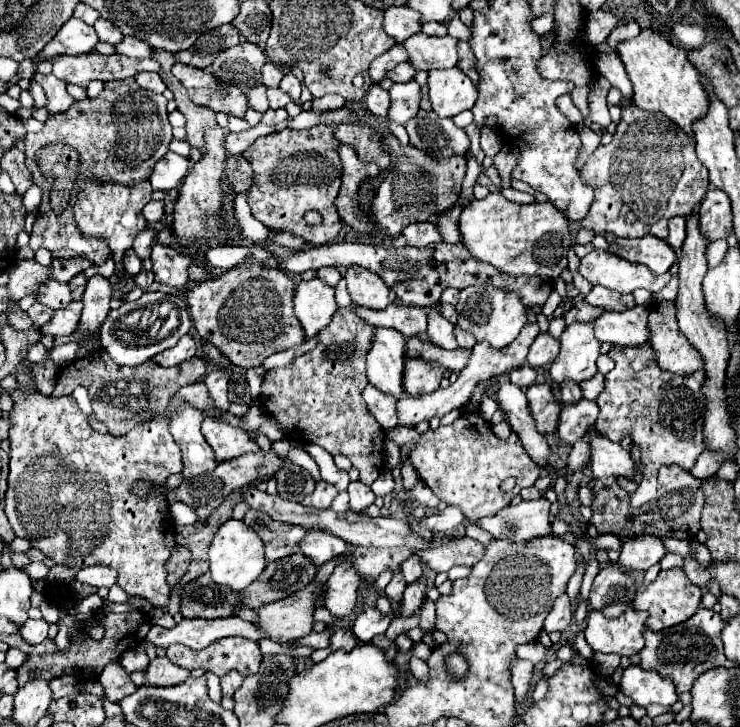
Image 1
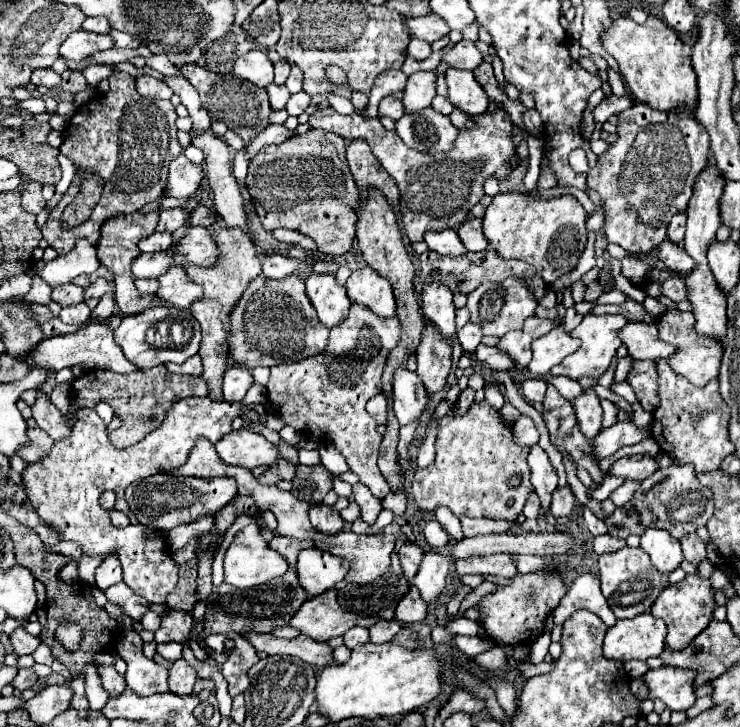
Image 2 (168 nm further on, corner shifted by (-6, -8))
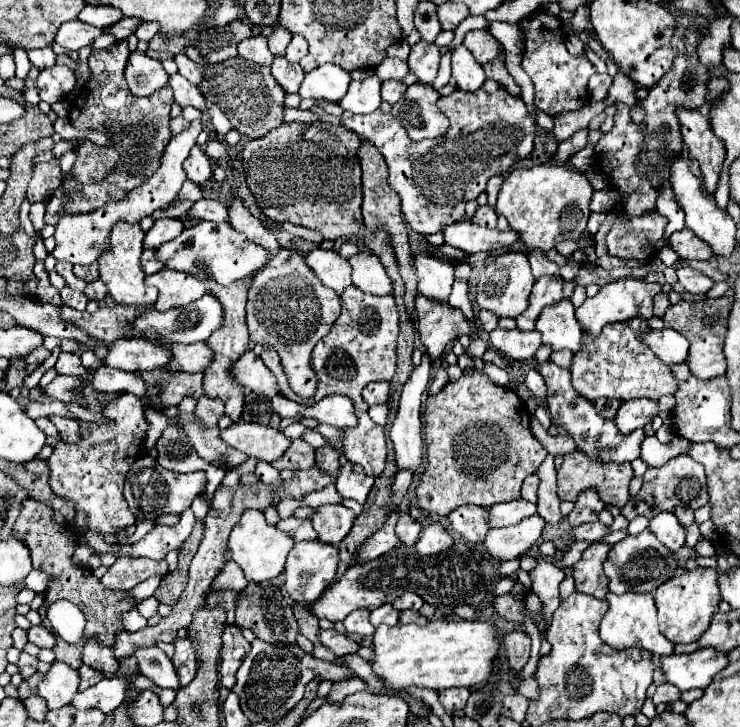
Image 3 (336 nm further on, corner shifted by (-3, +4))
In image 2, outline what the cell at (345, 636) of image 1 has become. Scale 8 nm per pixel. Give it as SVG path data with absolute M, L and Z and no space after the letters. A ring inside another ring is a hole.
M354 626L350 628L346 634L344 634L344 644L352 650L360 644L366 644L370 642L370 634L368 634L368 628L362 628L362 626Z

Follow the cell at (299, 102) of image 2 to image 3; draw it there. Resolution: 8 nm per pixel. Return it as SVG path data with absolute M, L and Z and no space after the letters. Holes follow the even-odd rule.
M325 64L305 74L305 80L297 94L301 98L327 98L337 102L345 96L349 82L349 72L335 64Z

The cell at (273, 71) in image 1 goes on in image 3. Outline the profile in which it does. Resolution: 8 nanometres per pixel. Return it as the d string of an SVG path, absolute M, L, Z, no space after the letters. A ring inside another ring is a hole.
M275 28L275 32L267 40L269 40L269 50L273 56L285 56L285 48L291 40L291 34L283 28Z

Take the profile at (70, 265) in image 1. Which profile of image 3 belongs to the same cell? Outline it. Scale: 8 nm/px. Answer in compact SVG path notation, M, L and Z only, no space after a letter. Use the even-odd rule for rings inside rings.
M91 264L91 266L75 266L75 276L85 280L85 282L91 282L95 278L99 278L99 272L97 272L97 264Z

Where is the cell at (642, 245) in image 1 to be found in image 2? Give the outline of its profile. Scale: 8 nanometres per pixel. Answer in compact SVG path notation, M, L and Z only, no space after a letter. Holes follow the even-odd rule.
M664 240L660 246L658 246L658 260L664 262L670 270L682 270L682 272L690 272L696 262L684 252L684 248L680 248L678 244L670 242L670 240Z

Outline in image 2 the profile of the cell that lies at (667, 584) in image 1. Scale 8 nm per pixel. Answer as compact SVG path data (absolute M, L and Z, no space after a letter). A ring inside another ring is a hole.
M688 574L682 582L678 584L670 584L654 602L652 606L652 616L662 618L668 626L668 636L666 636L666 644L672 650L682 650L686 648L702 630L708 628L712 614L716 610L716 602L714 602L714 590L710 586L708 578L702 576L692 576Z

